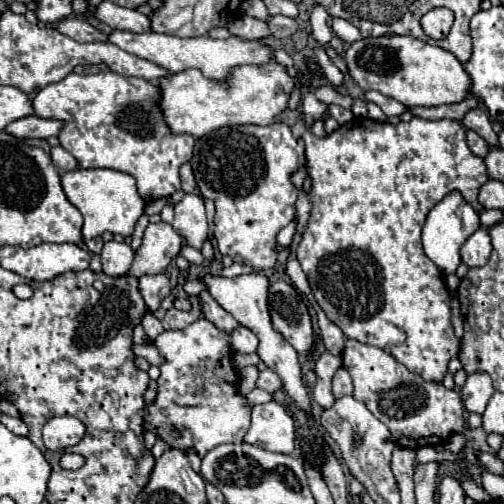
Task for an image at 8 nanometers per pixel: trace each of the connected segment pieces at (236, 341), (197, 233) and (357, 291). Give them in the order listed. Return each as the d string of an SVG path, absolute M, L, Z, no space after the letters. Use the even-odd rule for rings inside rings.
M240 325L231 334L231 346L234 353L252 354L258 348L258 338L252 330Z
M186 194L176 206L174 230L184 236L186 244L200 250L208 240L208 218L204 210L204 198L200 194Z
M416 116L410 122L398 122L398 124L390 124L390 122L382 124L382 122L374 122L370 118L354 118L352 122L340 126L338 130L334 130L332 134L328 134L324 138L314 136L310 132L310 128L308 128L308 132L302 134L302 138L306 142L306 160L308 160L308 170L310 170L310 176L312 176L312 192L310 192L312 214L310 214L308 226L302 234L302 242L296 248L296 258L298 258L304 274L308 276L310 290L312 290L318 306L324 310L326 318L330 322L334 322L348 338L364 342L364 344L372 344L372 346L378 346L378 348L386 348L410 372L420 374L424 380L440 382L444 378L446 370L448 370L450 358L454 358L460 352L460 342L454 336L454 328L452 328L452 320L450 320L450 316L452 316L452 312L450 312L450 292L446 288L442 272L424 254L420 232L422 232L422 222L426 220L426 214L432 210L432 206L436 202L440 202L446 194L450 194L452 190L462 192L466 202L470 202L476 212L484 210L478 204L478 190L484 182L488 182L488 172L486 172L484 160L480 156L472 154L472 150L468 148L466 128L458 120L422 120L422 118L416 118Z

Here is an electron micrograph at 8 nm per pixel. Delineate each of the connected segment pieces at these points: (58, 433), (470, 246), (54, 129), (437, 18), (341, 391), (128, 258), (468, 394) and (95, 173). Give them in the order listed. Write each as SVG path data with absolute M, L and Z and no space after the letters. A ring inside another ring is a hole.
M74 416L50 418L42 430L44 446L52 452L62 452L64 448L78 444L84 436L84 430L84 424Z
M480 228L464 242L460 256L462 256L462 262L472 268L472 266L484 266L490 258L490 252L492 252L492 244L490 244L488 230Z
M26 116L20 120L14 120L6 126L6 132L16 138L50 138L58 136L64 122L54 118L38 118L38 116Z
M436 8L422 18L422 28L430 38L442 40L448 36L452 22L454 22L454 14L448 8Z
M338 368L336 374L334 374L334 378L332 378L332 392L334 392L336 398L352 394L352 378L350 378L350 374L344 368Z
M106 242L102 248L102 272L108 276L124 276L130 270L134 250L126 242Z
M468 374L468 380L466 384L462 386L460 390L460 396L462 396L462 402L464 402L464 408L468 412L478 412L482 414L490 396L494 394L494 386L492 386L492 380L488 374Z
M94 168L94 170L70 170L60 176L64 194L70 204L74 204L82 216L84 216L84 226L82 226L82 238L90 240L96 238L104 232L120 234L120 236L130 236L134 232L136 220L144 214L144 200L136 192L136 180L118 170L106 170L106 168Z

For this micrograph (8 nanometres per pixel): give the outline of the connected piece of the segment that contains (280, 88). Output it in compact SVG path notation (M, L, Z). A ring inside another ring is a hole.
M270 62L266 66L238 66L232 70L228 82L212 82L200 70L184 70L168 74L158 80L162 98L158 108L164 114L166 126L172 134L190 134L202 138L212 130L236 124L272 124L288 106L290 90L296 82L286 74L282 64Z

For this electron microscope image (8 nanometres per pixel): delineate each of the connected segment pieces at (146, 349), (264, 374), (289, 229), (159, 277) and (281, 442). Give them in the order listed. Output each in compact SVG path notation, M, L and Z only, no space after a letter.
M148 344L148 346L134 346L132 350L134 350L134 354L136 354L136 356L146 358L146 360L148 360L150 364L154 364L154 366L160 366L160 364L164 362L162 354L158 352L158 348L156 348L154 344Z
M268 368L268 370L262 370L262 372L260 372L256 386L272 394L272 392L276 392L276 390L282 388L282 382L280 382L280 376L278 376L274 370Z
M290 222L288 226L284 226L284 228L278 232L276 240L278 240L278 244L280 244L280 246L288 246L288 244L292 242L292 236L294 236L294 228L296 228L296 222Z
M152 274L140 276L140 292L148 306L148 312L156 312L160 308L160 302L172 292L172 288L164 274Z
M268 402L252 408L252 424L244 436L246 444L254 444L270 452L292 454L294 440L294 420L280 404Z

